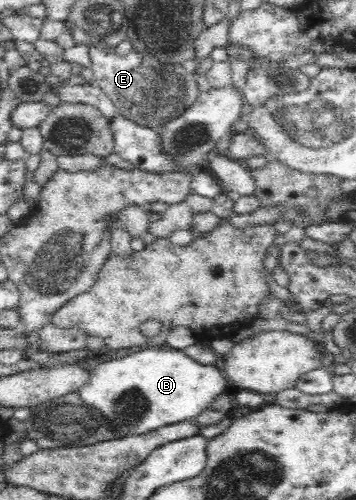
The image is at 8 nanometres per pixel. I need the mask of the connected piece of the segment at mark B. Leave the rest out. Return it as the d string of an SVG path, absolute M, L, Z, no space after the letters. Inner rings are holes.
M142 349L124 359L110 359L98 364L90 371L90 379L82 389L78 389L80 399L98 410L110 430L114 430L115 439L140 436L149 431L195 418L209 408L210 403L227 391L226 381L215 364L202 365L184 354L183 350L164 351L164 349Z

